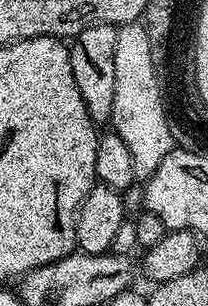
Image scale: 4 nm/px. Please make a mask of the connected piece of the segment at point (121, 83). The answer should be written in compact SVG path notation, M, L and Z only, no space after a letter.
M142 22L124 23L117 33L117 49L113 49L113 113L110 126L114 134L119 135L125 145L129 145L129 153L133 153L133 165L136 176L146 177L155 172L157 165L165 161L169 154L167 126L163 121L162 107L159 104L158 88L155 86L154 76L151 75L151 61L153 49L149 45L149 33Z

